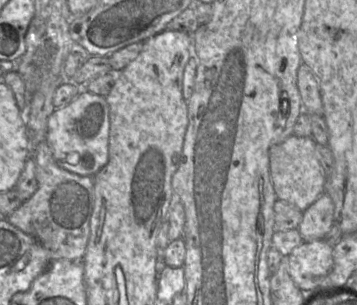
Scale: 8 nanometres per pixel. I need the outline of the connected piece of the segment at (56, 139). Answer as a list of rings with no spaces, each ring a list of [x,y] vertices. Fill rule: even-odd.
[[[89,91],[79,94],[64,107],[57,108],[47,121],[46,141],[61,168],[93,177],[108,162],[109,106],[106,98]]]

